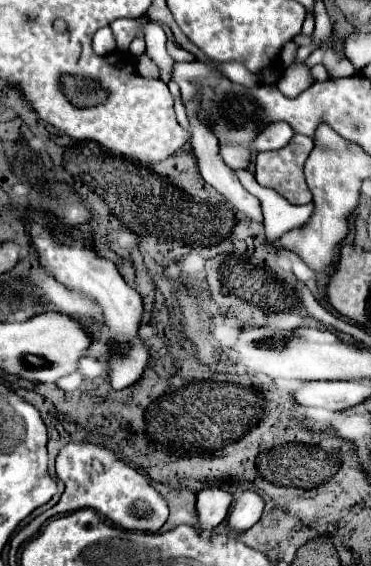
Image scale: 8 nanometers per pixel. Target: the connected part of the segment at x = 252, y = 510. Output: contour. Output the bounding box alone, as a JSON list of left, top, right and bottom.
[227,491,263,533]

